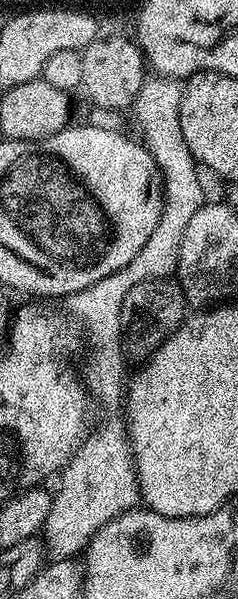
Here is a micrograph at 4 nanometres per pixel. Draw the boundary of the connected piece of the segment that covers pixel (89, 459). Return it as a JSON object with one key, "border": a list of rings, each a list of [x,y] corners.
{"border":[[[145,77],[141,91],[136,96],[134,111],[136,122],[144,133],[143,145],[148,147],[156,169],[162,175],[164,212],[158,228],[150,234],[150,240],[142,246],[142,252],[118,272],[102,276],[90,288],[67,295],[68,310],[80,322],[88,325],[88,336],[94,350],[88,354],[88,363],[82,366],[82,381],[91,401],[100,405],[104,413],[104,426],[89,433],[80,443],[76,454],[59,475],[60,487],[52,494],[50,516],[42,531],[46,554],[52,560],[72,560],[87,547],[88,541],[110,520],[141,505],[140,481],[136,475],[136,460],[132,457],[132,444],[128,441],[126,425],[126,355],[122,349],[122,300],[134,284],[142,284],[151,278],[171,278],[176,273],[178,248],[182,244],[182,232],[190,224],[190,216],[206,204],[204,186],[200,183],[201,171],[192,157],[190,148],[182,136],[180,105],[184,91],[174,78]]]}

